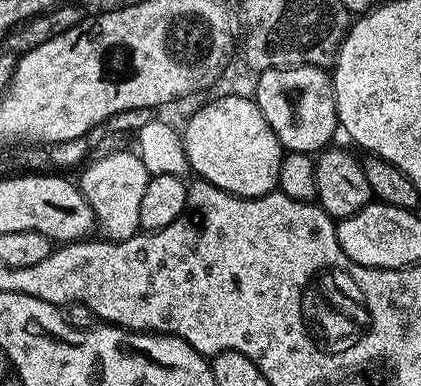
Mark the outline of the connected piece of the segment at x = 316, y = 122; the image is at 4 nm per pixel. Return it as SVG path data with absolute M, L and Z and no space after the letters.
M321 66L272 68L256 77L255 99L263 118L275 130L282 149L317 154L338 131L337 107L330 73Z

